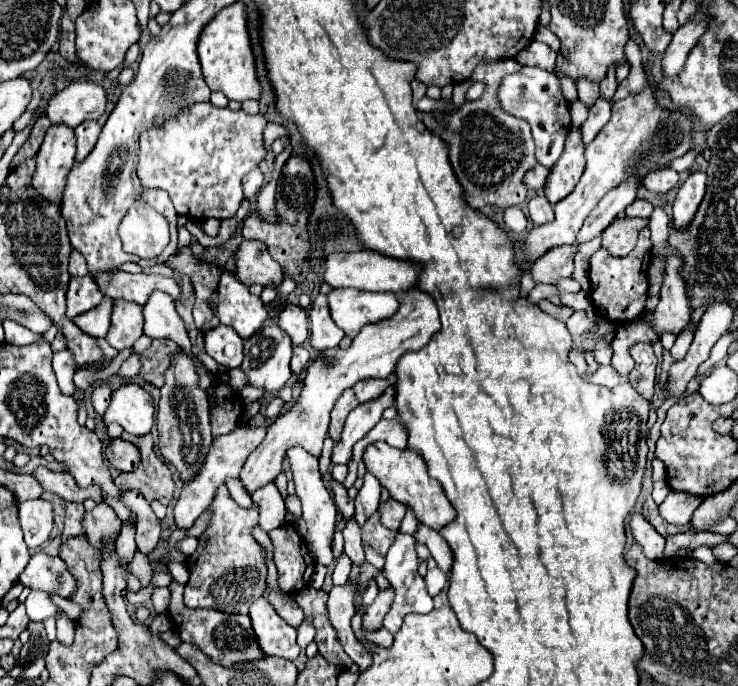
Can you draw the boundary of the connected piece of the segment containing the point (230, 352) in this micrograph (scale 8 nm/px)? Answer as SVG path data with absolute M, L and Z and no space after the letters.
M219 324L203 334L205 352L223 366L237 368L243 360L243 340L233 332L233 328Z

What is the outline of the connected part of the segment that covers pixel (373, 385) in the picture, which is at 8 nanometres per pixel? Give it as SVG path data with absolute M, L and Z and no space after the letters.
M361 380L353 386L353 392L355 392L357 400L363 404L363 402L377 400L389 388L389 384L391 384L391 380Z

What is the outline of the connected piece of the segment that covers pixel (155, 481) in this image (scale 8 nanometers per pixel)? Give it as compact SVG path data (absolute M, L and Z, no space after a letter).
M125 434L125 438L141 446L141 464L137 470L115 478L119 480L119 488L135 488L135 490L141 490L141 494L147 500L159 500L163 504L169 504L173 498L175 483L167 464L159 460L153 452L151 434L149 436Z

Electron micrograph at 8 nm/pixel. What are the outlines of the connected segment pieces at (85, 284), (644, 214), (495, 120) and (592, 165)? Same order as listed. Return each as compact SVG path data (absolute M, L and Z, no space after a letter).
M89 274L81 278L71 278L67 288L67 318L95 308L101 302L101 298L103 294L95 280L89 278Z
M637 198L635 202L631 202L631 204L625 208L625 214L627 214L627 216L635 216L635 218L649 218L649 216L651 216L651 210L653 210L653 206L651 206L647 200Z
M497 60L497 64L485 64L485 68L477 68L481 70L481 82L487 84L485 92L481 98L477 100L465 100L459 108L451 110L449 114L441 116L435 120L435 116L431 112L421 112L417 110L417 116L435 132L439 134L447 144L449 144L449 160L451 166L465 190L465 198L473 208L483 208L487 204L499 206L499 208L509 208L509 206L521 206L527 198L527 186L523 182L525 174L537 164L535 158L535 140L531 134L531 128L525 120L519 120L511 114L507 114L497 100L497 92L499 92L499 84L507 74L519 72L523 66L515 60Z
M649 86L637 96L627 96L625 100L613 102L609 122L585 148L587 166L579 184L567 198L555 204L555 220L551 224L535 226L525 236L525 248L529 260L541 258L553 246L573 244L579 228L583 226L589 212L597 206L601 196L605 196L611 190L611 186L617 186L623 180L625 170L635 166L637 160L639 160L637 164L639 172L641 176L645 176L649 170L665 168L669 160L683 156L691 146L691 126L693 120L683 116L681 112L669 112L665 108L659 108L655 102L655 94L651 92Z

